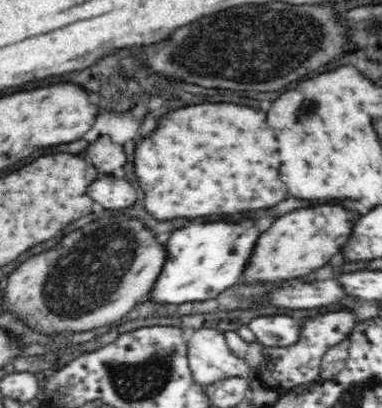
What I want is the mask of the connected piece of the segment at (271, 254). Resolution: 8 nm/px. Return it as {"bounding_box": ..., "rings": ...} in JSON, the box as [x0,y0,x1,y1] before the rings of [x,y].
{"bounding_box":[241,205,351,283],"rings":[[[323,205],[313,209],[297,209],[279,217],[265,233],[259,235],[257,245],[241,273],[241,283],[287,281],[309,275],[333,257],[351,231],[351,213],[339,205]]]}

